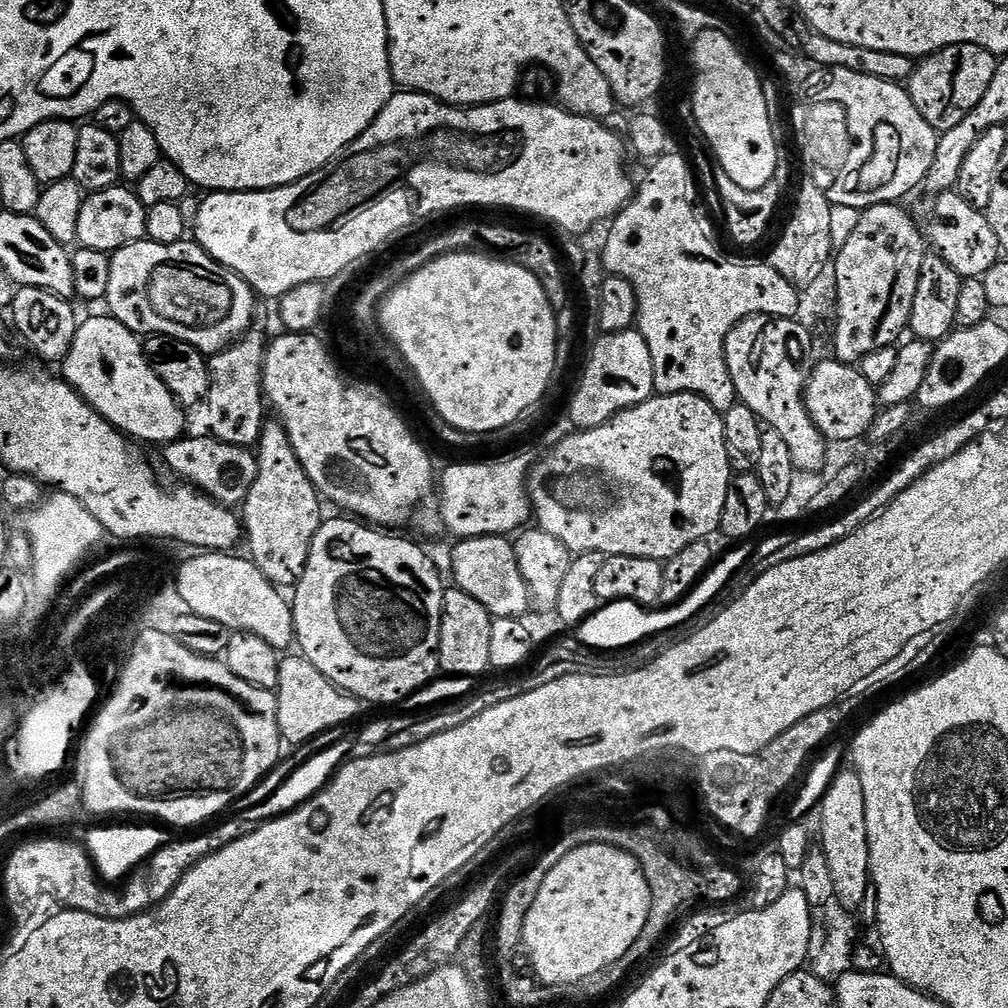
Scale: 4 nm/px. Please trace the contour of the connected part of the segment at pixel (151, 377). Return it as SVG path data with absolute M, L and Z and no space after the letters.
M103 315L92 316L85 324L83 321L77 327L72 348L62 361L63 379L67 380L109 424L113 424L133 441L145 440L148 444L167 446L181 439L185 435L185 409L172 395L172 391L160 381L160 375L146 355L145 345L136 341L139 340L137 333L130 331L125 324L113 320L111 315Z

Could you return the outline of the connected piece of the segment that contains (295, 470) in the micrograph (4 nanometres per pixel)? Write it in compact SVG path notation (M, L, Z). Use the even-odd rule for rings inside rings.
M265 425L256 457L254 486L242 505L242 522L246 538L250 540L249 555L272 584L292 588L305 572L314 535L323 524L323 503L281 425Z

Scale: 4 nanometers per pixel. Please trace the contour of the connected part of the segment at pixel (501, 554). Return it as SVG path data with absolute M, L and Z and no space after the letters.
M473 536L461 539L457 544L460 545L452 552L455 587L482 602L494 618L527 617L528 608L533 607L532 593L520 573L513 541L508 536Z

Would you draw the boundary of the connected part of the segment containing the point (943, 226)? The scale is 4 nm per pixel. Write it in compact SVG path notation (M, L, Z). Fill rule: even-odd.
M959 191L944 192L936 200L936 213L923 225L927 243L940 251L945 265L957 272L961 278L983 278L986 270L1001 259L1000 243L990 226L987 215L965 200Z

